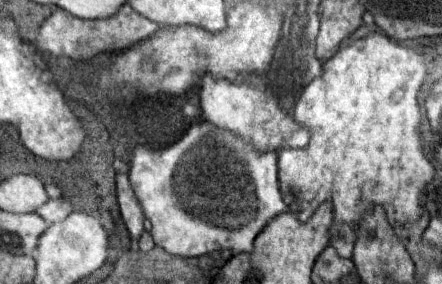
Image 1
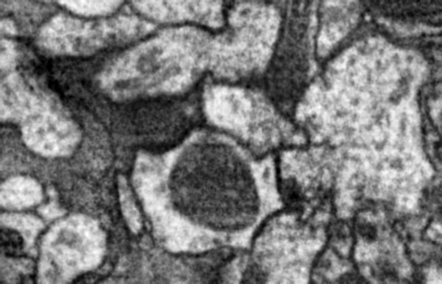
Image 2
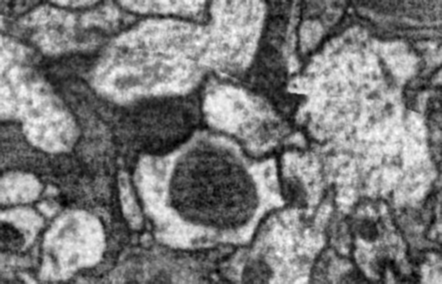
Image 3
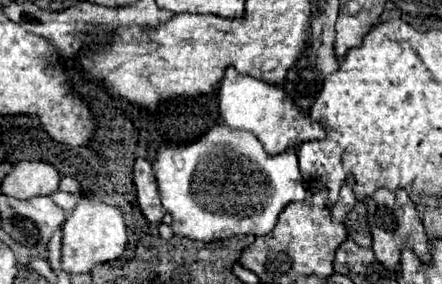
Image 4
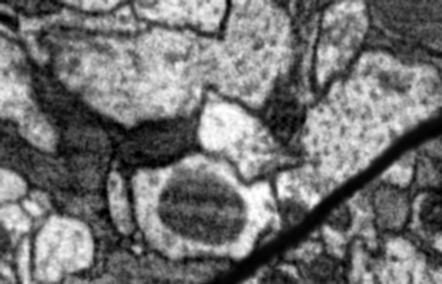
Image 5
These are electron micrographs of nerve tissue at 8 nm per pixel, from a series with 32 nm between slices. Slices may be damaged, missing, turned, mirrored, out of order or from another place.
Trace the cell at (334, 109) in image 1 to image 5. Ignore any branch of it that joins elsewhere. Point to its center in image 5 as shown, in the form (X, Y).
(371, 148)

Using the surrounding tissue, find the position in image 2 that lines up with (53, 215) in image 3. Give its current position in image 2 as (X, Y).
(52, 218)

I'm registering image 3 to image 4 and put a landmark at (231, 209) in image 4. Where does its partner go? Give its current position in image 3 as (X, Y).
(211, 217)

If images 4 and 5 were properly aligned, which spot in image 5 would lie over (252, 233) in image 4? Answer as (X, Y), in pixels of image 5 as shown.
(228, 262)

